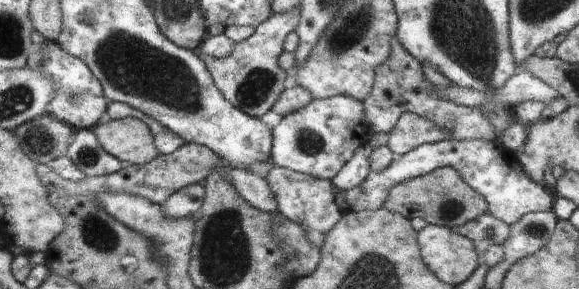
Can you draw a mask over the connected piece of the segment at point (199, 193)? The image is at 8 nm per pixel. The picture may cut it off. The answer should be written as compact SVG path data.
M204 182L194 183L188 187L182 187L161 203L162 211L174 219L184 219L184 217L197 217L201 212L202 201L204 201Z

